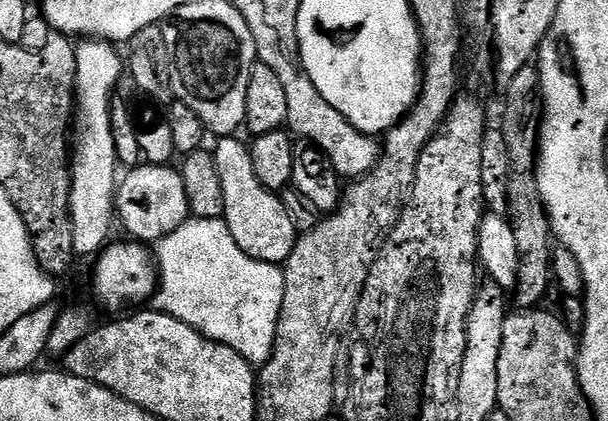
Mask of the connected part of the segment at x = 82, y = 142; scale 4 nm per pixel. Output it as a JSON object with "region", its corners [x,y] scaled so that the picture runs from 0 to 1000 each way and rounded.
{"region":[[[141,93],[127,109],[112,563],[120,580],[123,603],[128,606],[135,606],[135,601],[160,603],[183,570],[181,532],[189,532],[191,525],[191,423],[196,418],[197,385],[191,368],[191,340],[184,340],[181,245],[189,238],[188,209],[192,207],[194,190],[204,183],[204,145],[202,138],[201,145],[194,138],[194,126],[188,116],[192,114],[183,100],[166,93]]]}

